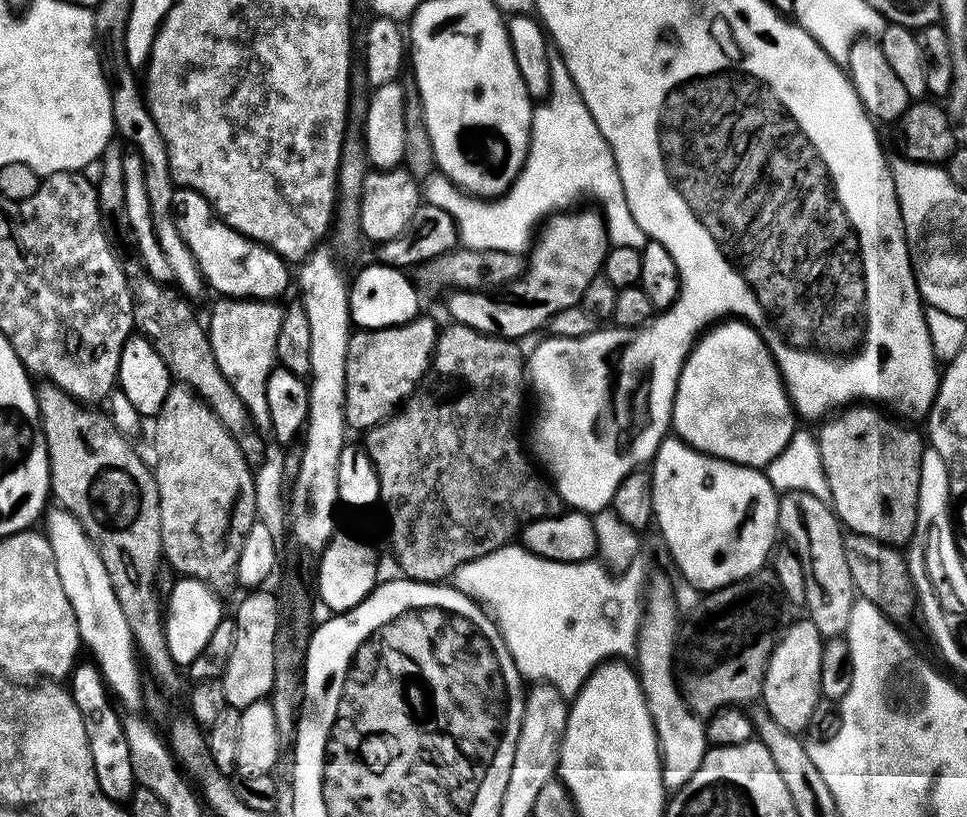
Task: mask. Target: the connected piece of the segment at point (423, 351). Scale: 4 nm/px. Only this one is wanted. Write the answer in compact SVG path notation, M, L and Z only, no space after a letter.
M417 318L408 324L399 324L393 328L369 328L353 331L348 343L346 358L346 386L344 387L344 419L361 430L375 428L382 420L387 420L413 392L416 391L423 375L432 362L432 353L436 350L438 327L432 320Z

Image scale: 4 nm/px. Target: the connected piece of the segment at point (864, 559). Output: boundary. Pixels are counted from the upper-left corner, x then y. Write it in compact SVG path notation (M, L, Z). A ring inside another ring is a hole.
M855 534L847 537L844 549L846 550L846 562L850 566L850 578L857 593L874 606L878 606L882 614L886 614L897 622L903 622L915 610L916 603L918 603L905 553L900 553L903 551L899 547L881 544L880 541L872 540L869 536Z

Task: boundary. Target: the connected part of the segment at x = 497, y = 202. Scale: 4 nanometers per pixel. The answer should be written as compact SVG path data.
M552 52L550 90L532 109L532 141L528 144L524 169L516 175L516 181L503 196L473 198L461 192L452 181L436 174L423 181L423 199L446 210L446 214L454 218L456 235L465 249L523 253L533 243L541 221L579 205L583 196L600 203L598 208L613 245L644 247L646 237L638 222L634 222L634 214L630 214L614 154L606 138L602 138L602 130L598 130L590 110L586 110L586 102L582 102L582 94L578 94L578 86L574 78L570 78L566 62L560 64L560 61L556 60L556 52Z

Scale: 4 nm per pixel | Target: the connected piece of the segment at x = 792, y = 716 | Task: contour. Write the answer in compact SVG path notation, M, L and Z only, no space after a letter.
M801 618L787 625L780 633L774 650L768 659L766 674L764 675L764 690L762 693L762 706L786 730L800 734L807 729L810 722L810 714L814 714L814 706L822 699L820 692L820 675L822 674L822 654L825 637L821 636L818 626L807 618Z

